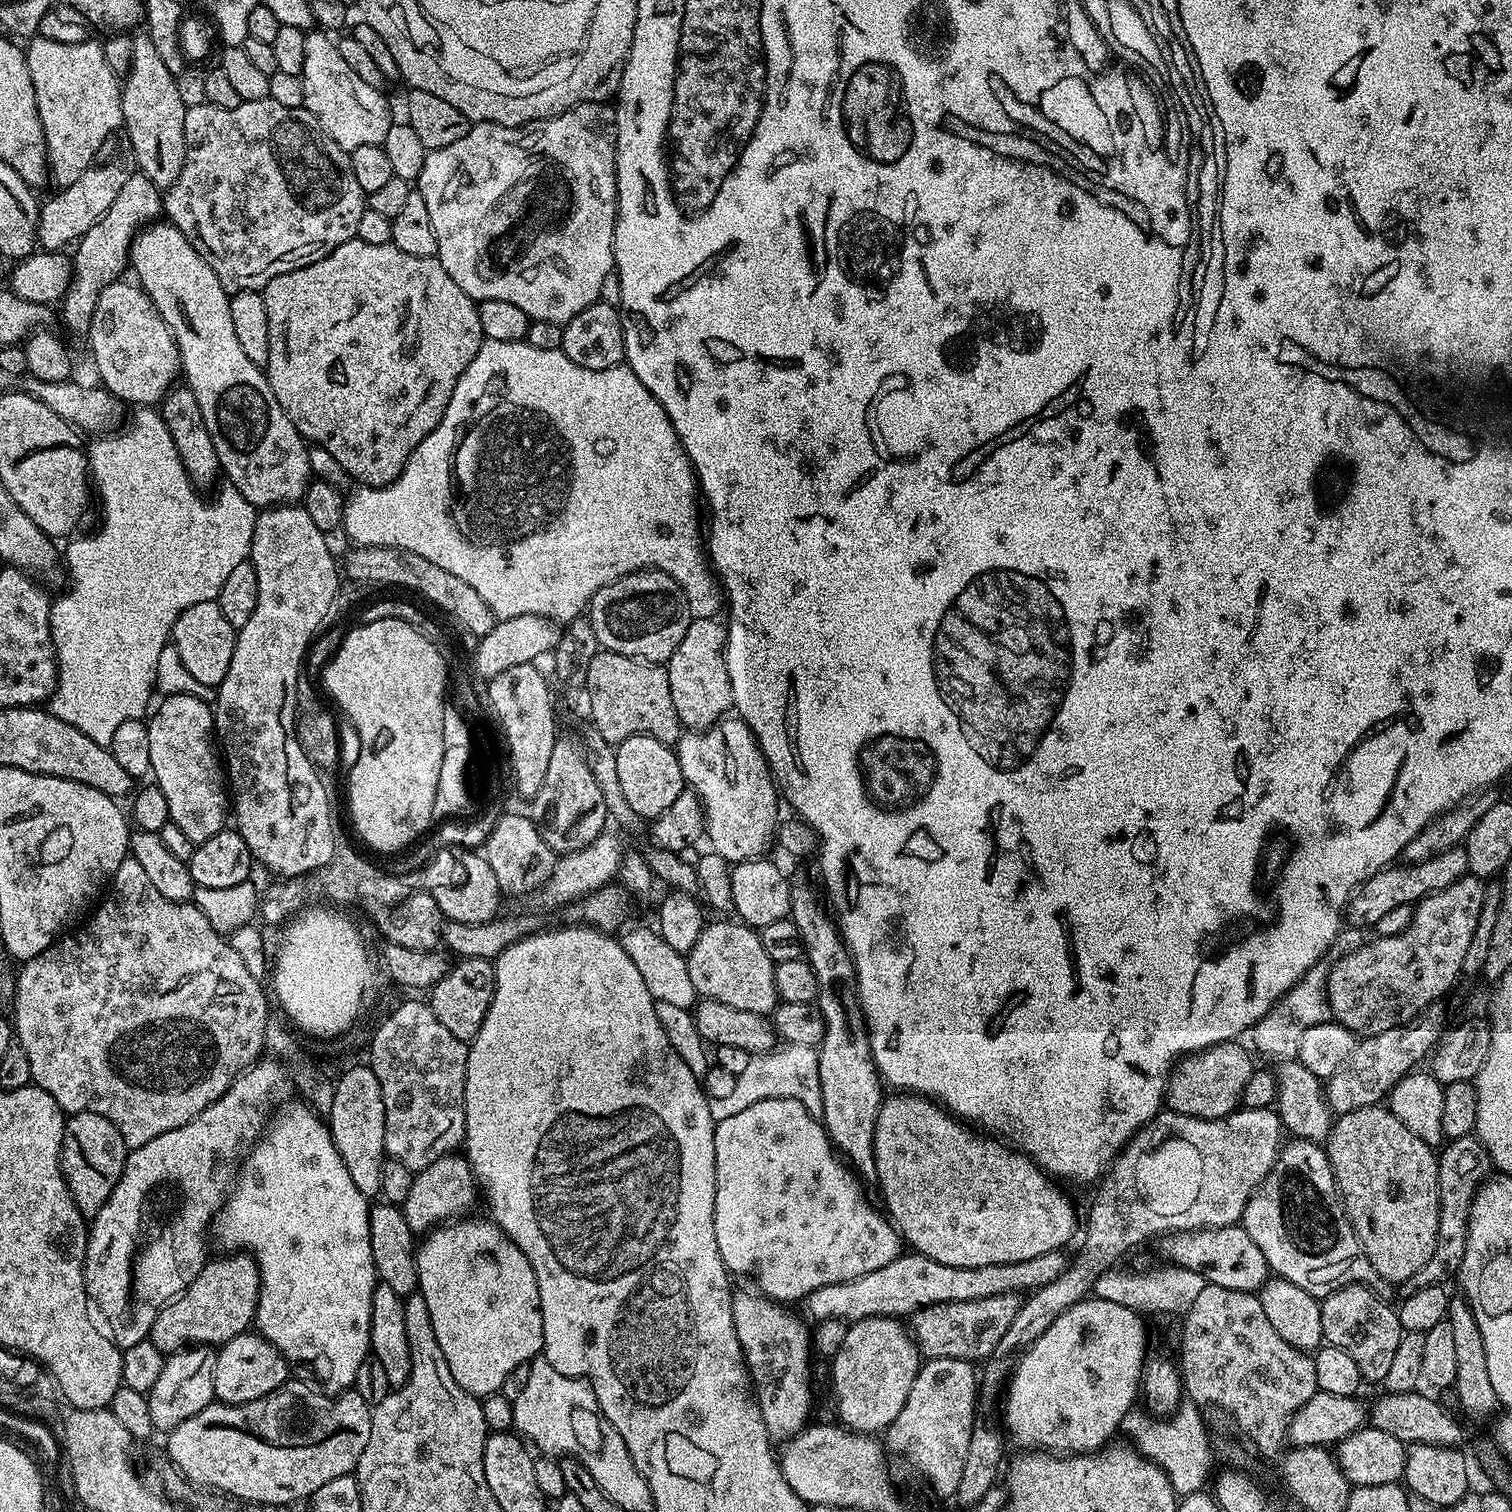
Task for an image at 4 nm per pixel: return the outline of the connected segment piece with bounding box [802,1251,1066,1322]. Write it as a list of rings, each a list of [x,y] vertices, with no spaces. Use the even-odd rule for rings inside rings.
[[[1063,1251],[1038,1254],[1038,1258],[1026,1258],[1026,1262],[1006,1262],[977,1268],[942,1266],[942,1262],[934,1262],[919,1254],[911,1255],[901,1254],[894,1262],[890,1262],[890,1266],[882,1266],[882,1270],[874,1270],[841,1284],[827,1284],[814,1290],[802,1301],[805,1312],[803,1315],[813,1316],[813,1321],[816,1322],[853,1322],[871,1316],[908,1318],[920,1308],[931,1304],[956,1304],[991,1296],[1033,1293],[1036,1289],[1054,1282],[1066,1269]],[[992,1274],[993,1280],[968,1280]]]

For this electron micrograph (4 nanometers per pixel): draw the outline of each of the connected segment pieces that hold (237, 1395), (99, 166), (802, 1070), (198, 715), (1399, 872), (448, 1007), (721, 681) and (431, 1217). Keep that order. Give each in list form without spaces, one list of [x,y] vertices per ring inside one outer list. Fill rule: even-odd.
[[[249,1330],[219,1345],[214,1362],[214,1397],[221,1404],[247,1406],[281,1388],[290,1378],[289,1361],[265,1336]]]
[[[126,150],[121,154],[116,154],[108,161],[101,161],[87,168],[78,176],[77,181],[64,189],[59,189],[55,193],[56,196],[41,205],[37,241],[45,251],[65,249],[66,244],[71,245],[80,239],[98,218],[104,216],[111,203],[118,198],[123,183],[136,170],[136,159],[133,158],[131,151]]]
[[[785,1045],[760,1056],[753,1056],[742,1074],[736,1076],[734,1094],[725,1098],[709,1100],[708,1109],[712,1120],[722,1121],[756,1102],[770,1098],[793,1098],[814,1114],[822,1113],[821,1079],[818,1075],[817,1051],[810,1047],[794,1048]]]
[[[169,694],[149,719],[149,753],[151,775],[155,785],[160,788],[170,807],[169,819],[177,824],[186,838],[195,845],[201,844],[226,826],[226,810],[230,806],[227,794],[226,770],[215,735],[215,713],[213,707],[203,699],[192,694]]]
[[[1462,846],[1441,852],[1439,856],[1431,856],[1426,862],[1409,865],[1403,862],[1393,863],[1389,867],[1382,868],[1378,874],[1374,874],[1353,892],[1346,909],[1347,923],[1349,920],[1356,930],[1367,929],[1376,925],[1382,914],[1394,910],[1394,906],[1415,905],[1438,890],[1446,890],[1446,886],[1458,882],[1458,878],[1466,875],[1469,875],[1468,863],[1466,850]]]
[[[460,958],[449,967],[447,974],[430,989],[426,996],[428,1007],[434,1010],[434,1018],[454,1034],[454,1038],[471,1042],[482,1030],[482,1022],[490,1010],[490,1002],[496,989],[496,965],[482,958]]]
[[[716,618],[693,620],[686,634],[682,634],[682,642],[678,642],[678,650],[674,650],[674,654],[670,654],[666,662],[670,678],[670,698],[674,698],[674,710],[678,710],[681,725],[688,730],[707,730],[719,724],[733,707],[730,674],[724,661],[724,645],[728,642],[728,634],[725,625],[718,621]]]
[[[452,1155],[438,1157],[430,1162],[430,1166],[413,1175],[410,1194],[406,1194],[402,1211],[414,1234],[427,1234],[445,1222],[467,1217],[471,1213],[468,1211],[476,1204],[476,1196],[478,1200],[476,1176],[468,1165],[467,1155]]]

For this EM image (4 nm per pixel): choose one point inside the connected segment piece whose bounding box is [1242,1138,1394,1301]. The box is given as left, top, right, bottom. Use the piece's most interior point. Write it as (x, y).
(1296, 1216)

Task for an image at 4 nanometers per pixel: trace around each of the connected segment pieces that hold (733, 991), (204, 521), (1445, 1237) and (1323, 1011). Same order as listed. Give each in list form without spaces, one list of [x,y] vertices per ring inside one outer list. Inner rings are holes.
[[[716,918],[716,921],[705,923],[702,934],[698,934],[698,942],[694,942],[694,950],[686,954],[688,973],[694,981],[697,997],[714,1002],[722,1002],[726,1006],[734,1006],[734,1010],[750,1010],[750,1014],[768,1016],[776,1011],[778,997],[774,986],[774,970],[770,954],[762,950],[759,931],[753,930],[743,922],[731,924],[731,919]]]
[[[140,406],[135,409],[136,412],[132,416],[132,425],[129,426],[125,432],[123,430],[117,431],[115,434],[104,434],[96,440],[91,445],[87,445],[86,451],[88,453],[88,470],[90,473],[91,483],[94,485],[94,492],[100,495],[100,504],[104,507],[104,525],[101,526],[97,532],[92,532],[89,536],[77,535],[75,538],[69,539],[68,553],[65,551],[62,556],[63,563],[66,565],[66,576],[70,583],[67,585],[68,593],[65,596],[60,596],[51,601],[52,609],[50,610],[50,630],[52,631],[52,647],[54,649],[54,662],[66,662],[66,660],[72,660],[72,676],[80,676],[80,684],[88,684],[88,700],[84,702],[72,702],[72,720],[68,724],[74,726],[78,730],[82,730],[82,734],[86,734],[86,738],[94,738],[94,742],[103,744],[105,746],[111,745],[112,739],[114,738],[114,730],[118,730],[118,726],[122,726],[122,722],[130,722],[131,720],[144,720],[146,714],[144,711],[148,708],[148,699],[154,695],[154,685],[156,683],[156,671],[158,670],[158,654],[161,653],[162,648],[170,644],[170,637],[172,634],[172,627],[174,622],[182,614],[182,610],[190,610],[190,606],[194,606],[198,602],[210,602],[211,600],[216,600],[219,597],[220,591],[222,590],[222,585],[226,583],[226,577],[234,571],[234,566],[245,563],[246,554],[251,553],[252,550],[252,526],[254,523],[254,509],[250,502],[246,502],[246,498],[242,498],[242,494],[238,494],[238,490],[233,486],[233,484],[225,483],[223,485],[224,489],[216,496],[216,501],[213,504],[207,504],[203,500],[201,493],[197,491],[192,483],[192,479],[186,474],[186,470],[182,466],[182,458],[178,454],[178,450],[174,446],[172,441],[172,435],[170,430],[166,426],[166,422],[160,417],[159,411],[152,406]]]
[[[1475,1135],[1448,1140],[1443,1145],[1438,1159],[1440,1161],[1438,1166],[1440,1213],[1438,1214],[1436,1249],[1434,1254],[1430,1254],[1430,1262],[1426,1262],[1426,1266],[1422,1266],[1422,1270],[1418,1270],[1418,1274],[1414,1274],[1414,1278],[1410,1278],[1402,1286],[1404,1296],[1414,1294],[1414,1290],[1419,1288],[1434,1286],[1435,1284],[1444,1286],[1449,1283],[1447,1280],[1455,1281],[1457,1279],[1462,1266],[1462,1254],[1466,1254],[1470,1206],[1474,1202],[1477,1190],[1483,1186],[1485,1180],[1489,1179],[1494,1168],[1487,1150],[1482,1146],[1482,1142],[1476,1139]]]
[[[1322,959],[1294,985],[1290,991],[1277,1000],[1274,1007],[1263,1016],[1250,1030],[1252,1036],[1251,1047],[1257,1053],[1269,1056],[1275,1062],[1292,1062],[1299,1054],[1299,1043],[1302,1034],[1310,1029],[1310,1026],[1318,1026],[1319,1023],[1327,1021],[1330,1016],[1328,1007],[1328,969],[1330,967],[1327,959]]]

